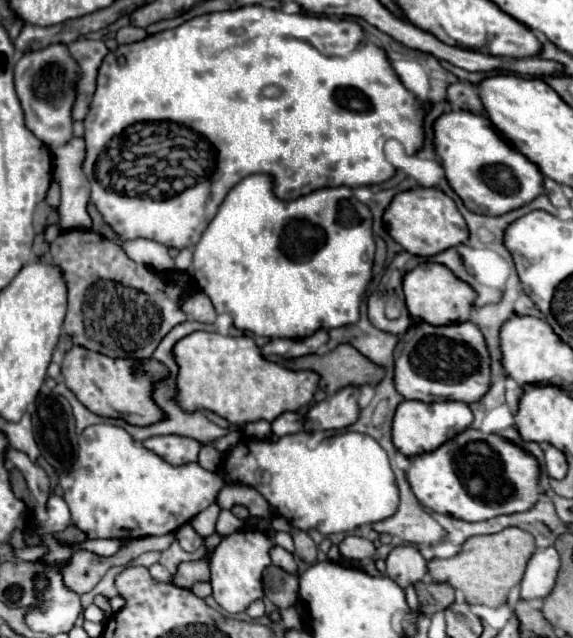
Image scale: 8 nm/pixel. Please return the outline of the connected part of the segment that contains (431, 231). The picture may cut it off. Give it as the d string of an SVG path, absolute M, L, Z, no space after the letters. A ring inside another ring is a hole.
M412 188L400 192L392 198L390 206L384 212L384 222L388 234L410 254L430 258L450 246L466 242L466 222L458 212L454 200L440 192L438 188Z

